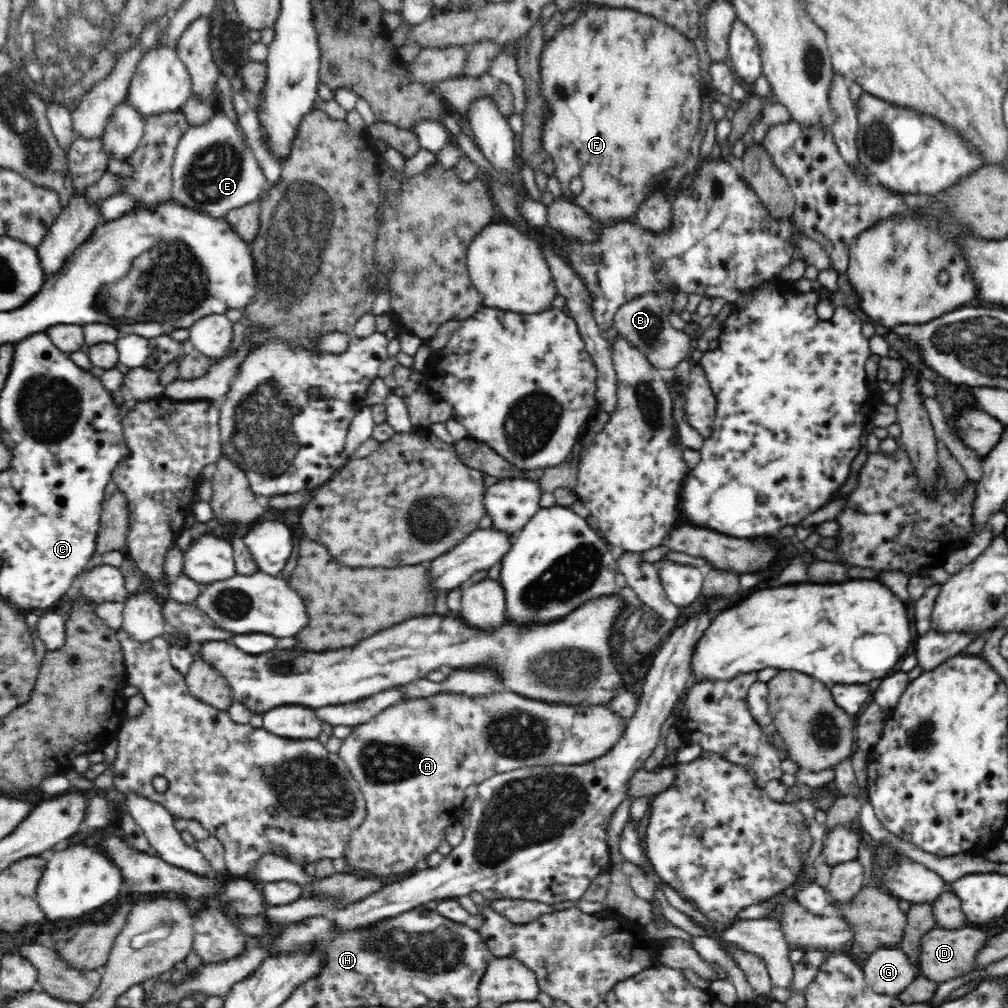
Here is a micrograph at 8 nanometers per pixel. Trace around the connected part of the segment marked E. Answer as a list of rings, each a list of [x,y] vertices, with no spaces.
[[[217,108],[216,112],[217,115],[208,124],[189,128],[183,138],[180,138],[173,158],[171,198],[192,210],[224,219],[230,210],[242,208],[244,205],[259,200],[267,185],[267,179],[259,168],[253,151],[241,138],[241,132],[237,130],[237,126],[220,109]]]

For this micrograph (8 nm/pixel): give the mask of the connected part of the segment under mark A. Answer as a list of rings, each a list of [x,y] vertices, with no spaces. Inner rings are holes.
[[[513,692],[491,693],[490,696],[468,697],[460,693],[438,693],[431,697],[410,699],[405,698],[402,702],[390,706],[379,712],[372,720],[365,724],[356,726],[348,738],[343,738],[339,755],[345,765],[350,769],[352,776],[359,782],[360,791],[365,798],[366,815],[365,821],[359,827],[353,828],[349,832],[350,838],[346,841],[348,845],[347,864],[368,872],[368,876],[398,876],[404,874],[406,870],[412,870],[418,860],[422,860],[426,854],[434,852],[438,844],[444,840],[444,828],[450,826],[459,816],[461,805],[464,800],[464,790],[472,784],[480,784],[487,778],[503,772],[510,772],[524,767],[550,766],[550,765],[581,765],[592,762],[600,758],[601,755],[608,754],[613,746],[616,746],[618,739],[625,734],[625,728],[628,727],[628,719],[622,719],[619,714],[610,710],[607,706],[568,706],[563,703],[547,703],[531,698],[522,698],[520,694]]]

